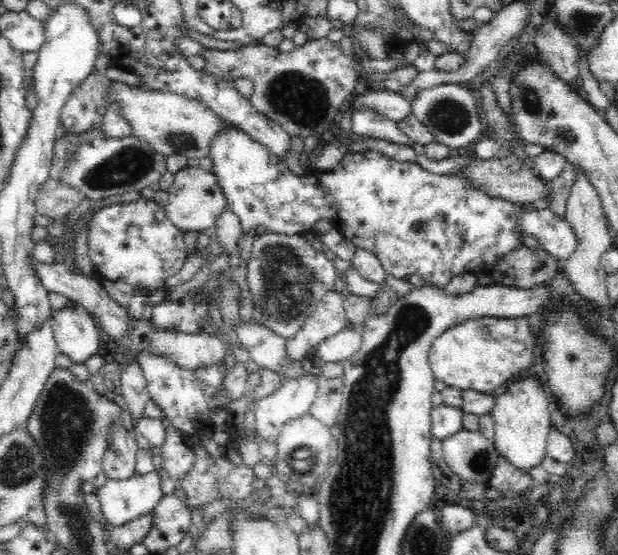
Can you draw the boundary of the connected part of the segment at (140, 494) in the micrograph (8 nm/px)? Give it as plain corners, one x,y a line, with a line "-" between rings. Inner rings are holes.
153,469
131,479
107,479
96,492
107,528
121,526
151,513
164,495
159,476

